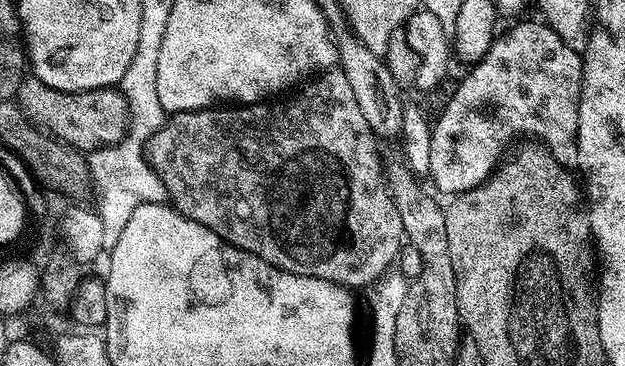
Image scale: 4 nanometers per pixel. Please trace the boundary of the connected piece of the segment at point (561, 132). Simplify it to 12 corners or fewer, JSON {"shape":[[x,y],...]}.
{"shape":[[521,21],[432,122],[428,180],[466,193],[516,137],[578,164],[583,57]]}

